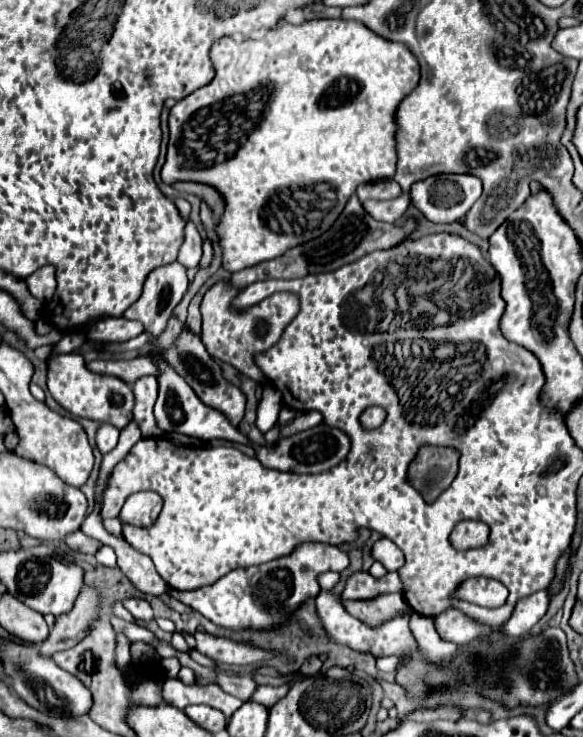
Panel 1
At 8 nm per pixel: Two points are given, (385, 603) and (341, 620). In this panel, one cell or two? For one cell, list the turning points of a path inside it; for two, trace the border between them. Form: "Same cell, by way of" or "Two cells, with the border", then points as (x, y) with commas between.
Two cells, with the border (341, 600), (345, 609), (354, 618), (358, 618), (358, 620), (365, 622), (368, 626), (373, 627), (381, 626), (403, 612)

